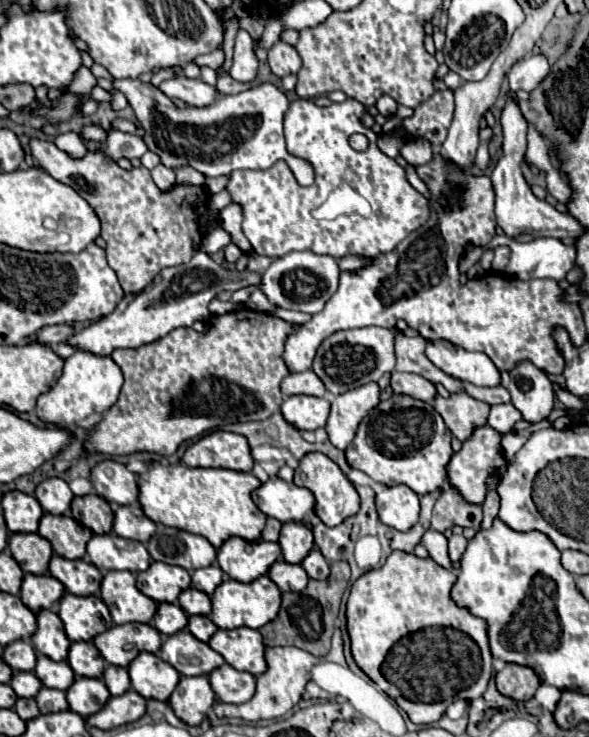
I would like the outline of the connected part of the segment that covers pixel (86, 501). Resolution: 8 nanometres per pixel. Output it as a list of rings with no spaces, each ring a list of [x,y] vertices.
[[[85,495],[85,497],[75,497],[71,503],[71,517],[91,529],[97,535],[105,535],[113,529],[113,519],[115,513],[109,505],[99,495]]]

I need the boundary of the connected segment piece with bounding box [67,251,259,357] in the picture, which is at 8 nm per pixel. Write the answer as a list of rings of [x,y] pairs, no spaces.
[[[197,251],[189,263],[163,269],[151,285],[147,285],[137,295],[125,295],[123,301],[113,309],[113,313],[103,319],[73,331],[67,343],[79,351],[87,351],[99,357],[109,357],[115,349],[139,349],[153,341],[163,339],[177,327],[191,327],[195,321],[207,319],[211,313],[207,309],[209,301],[221,291],[237,291],[247,285],[257,285],[259,273],[251,271],[227,271],[217,265],[207,253]]]

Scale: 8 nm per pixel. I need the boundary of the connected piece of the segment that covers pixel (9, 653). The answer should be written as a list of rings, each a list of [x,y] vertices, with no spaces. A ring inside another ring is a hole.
[[[19,639],[19,641],[5,647],[3,661],[13,671],[29,671],[29,673],[33,673],[35,665],[37,665],[37,653],[35,653],[29,639]]]

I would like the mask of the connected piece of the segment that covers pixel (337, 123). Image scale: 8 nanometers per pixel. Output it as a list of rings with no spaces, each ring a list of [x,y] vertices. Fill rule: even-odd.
[[[297,99],[291,103],[289,113],[285,115],[287,151],[305,159],[313,167],[315,181],[309,187],[297,183],[285,161],[277,161],[277,165],[265,171],[233,171],[229,175],[225,189],[229,191],[231,201],[237,203],[243,211],[243,233],[255,253],[271,259],[283,257],[291,251],[313,251],[333,259],[347,255],[373,259],[381,253],[393,251],[397,243],[401,243],[409,233],[413,233],[429,219],[427,199],[409,185],[405,169],[377,147],[377,135],[361,121],[365,113],[367,107],[353,99],[333,103],[331,107],[319,107],[313,99]],[[353,133],[361,133],[369,139],[369,147],[365,151],[355,151],[349,145],[349,137]]]

